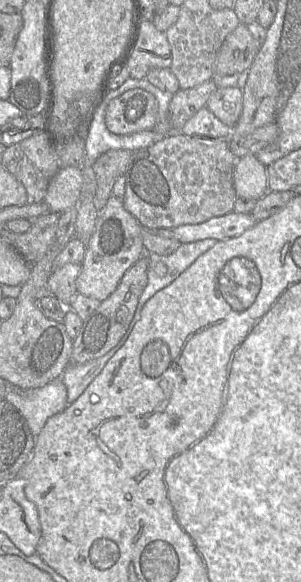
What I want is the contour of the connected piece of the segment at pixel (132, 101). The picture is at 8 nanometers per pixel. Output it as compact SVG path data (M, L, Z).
M135 88L112 99L105 111L107 129L117 135L152 130L156 124L158 103L155 96Z

